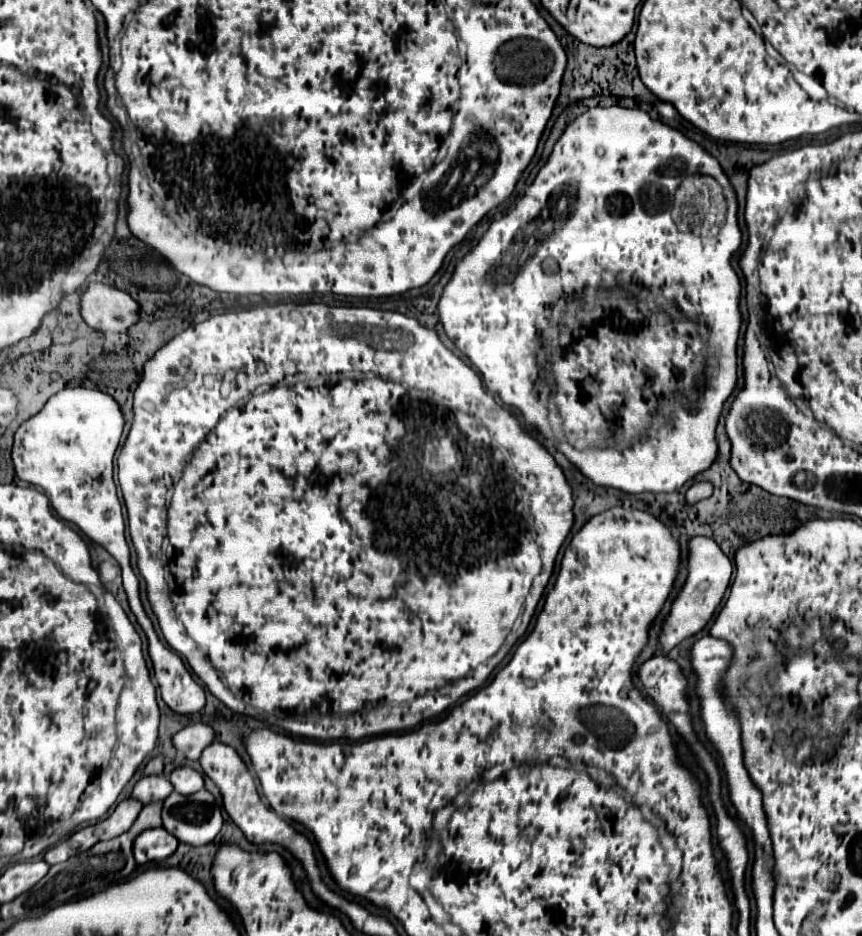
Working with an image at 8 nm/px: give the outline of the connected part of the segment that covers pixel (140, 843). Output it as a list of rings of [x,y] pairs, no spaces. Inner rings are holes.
[[[148,829],[134,841],[134,857],[138,865],[158,863],[168,859],[178,847],[178,841],[166,829]]]

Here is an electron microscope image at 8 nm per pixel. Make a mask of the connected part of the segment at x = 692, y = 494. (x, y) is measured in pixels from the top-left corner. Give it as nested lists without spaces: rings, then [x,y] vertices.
[[[694,483],[688,491],[686,491],[686,505],[694,505],[706,497],[712,495],[712,485],[710,483]]]

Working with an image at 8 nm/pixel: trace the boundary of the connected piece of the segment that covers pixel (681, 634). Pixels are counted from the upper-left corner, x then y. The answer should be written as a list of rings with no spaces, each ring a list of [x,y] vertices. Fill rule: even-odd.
[[[692,537],[688,541],[688,579],[674,597],[670,611],[662,623],[660,635],[658,635],[658,645],[662,653],[668,653],[674,645],[678,645],[682,639],[698,633],[708,619],[714,615],[716,607],[722,601],[724,591],[728,589],[730,577],[732,577],[732,563],[730,559],[722,553],[722,549],[708,537]]]

